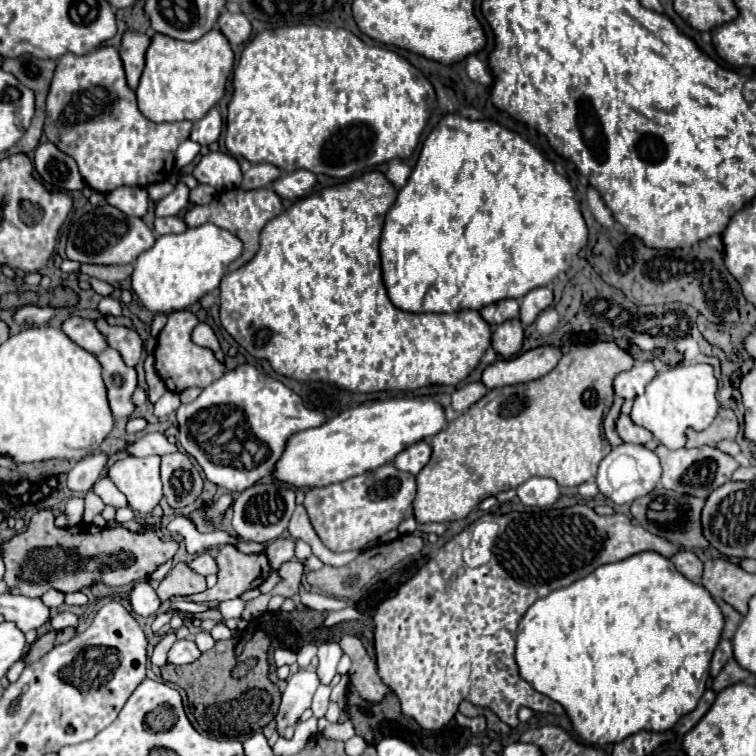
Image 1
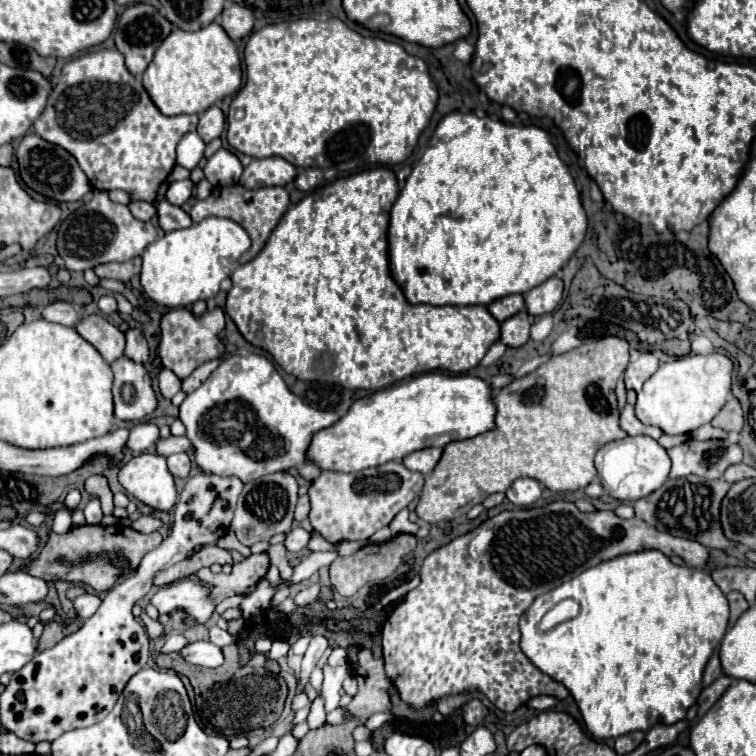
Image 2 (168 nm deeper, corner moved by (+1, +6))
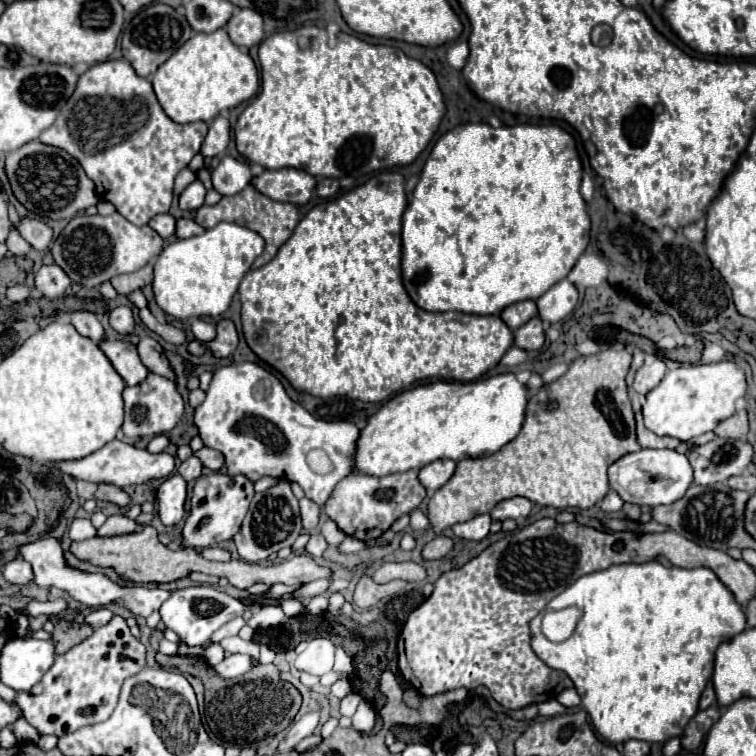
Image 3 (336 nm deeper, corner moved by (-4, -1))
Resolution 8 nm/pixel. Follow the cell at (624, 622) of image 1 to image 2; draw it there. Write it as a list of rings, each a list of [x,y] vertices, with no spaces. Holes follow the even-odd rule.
[[[647,550],[605,560],[535,598],[531,608],[521,616],[521,650],[541,672],[547,672],[569,688],[587,730],[595,738],[605,740],[637,730],[647,732],[657,724],[669,726],[683,720],[703,690],[701,676],[705,664],[725,636],[727,624],[727,598],[709,572],[677,566],[661,552]],[[565,598],[573,598],[581,604],[579,616],[549,632],[541,632],[541,616]]]

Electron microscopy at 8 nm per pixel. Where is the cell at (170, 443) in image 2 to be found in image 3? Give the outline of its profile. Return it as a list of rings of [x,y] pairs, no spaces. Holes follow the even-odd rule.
[[[202,447],[202,449],[194,451],[194,455],[196,455],[196,457],[204,463],[204,467],[208,467],[208,469],[220,471],[220,469],[222,469],[222,465],[224,465],[224,457],[222,457],[218,451],[214,451],[214,449]]]

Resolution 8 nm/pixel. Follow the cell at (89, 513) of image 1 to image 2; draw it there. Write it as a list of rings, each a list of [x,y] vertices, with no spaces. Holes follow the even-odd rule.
[[[91,476],[91,478],[87,478],[87,480],[85,480],[85,490],[87,490],[89,494],[97,494],[97,496],[99,496],[105,516],[113,514],[113,508],[115,508],[115,506],[113,506],[113,494],[111,494],[111,490],[109,490],[109,486],[107,486],[105,476]]]

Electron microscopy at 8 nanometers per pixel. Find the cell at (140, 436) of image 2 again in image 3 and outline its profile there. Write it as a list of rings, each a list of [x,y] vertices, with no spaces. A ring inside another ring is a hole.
[[[156,435],[156,437],[152,437],[150,439],[150,443],[148,443],[148,451],[150,453],[162,453],[166,447],[168,447],[168,437],[166,435]]]

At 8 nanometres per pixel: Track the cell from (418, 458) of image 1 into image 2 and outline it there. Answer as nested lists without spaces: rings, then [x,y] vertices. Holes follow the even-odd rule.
[[[425,448],[423,452],[413,452],[403,460],[403,464],[419,474],[431,474],[433,468],[437,466],[439,458],[443,454],[443,448]]]

